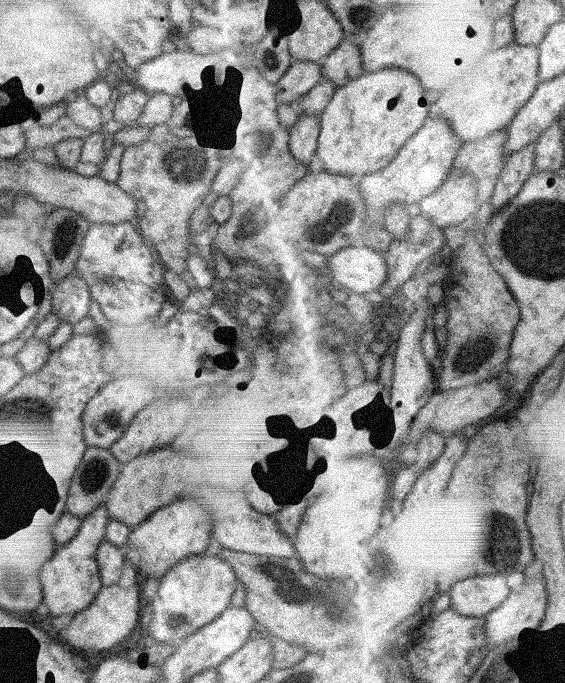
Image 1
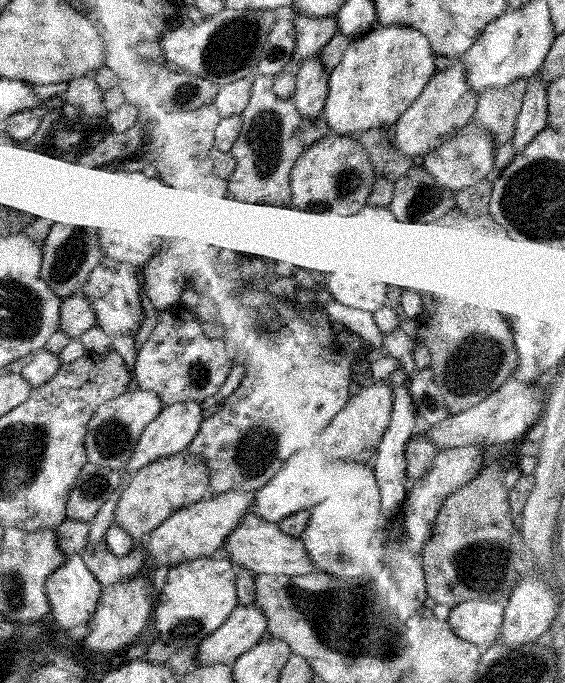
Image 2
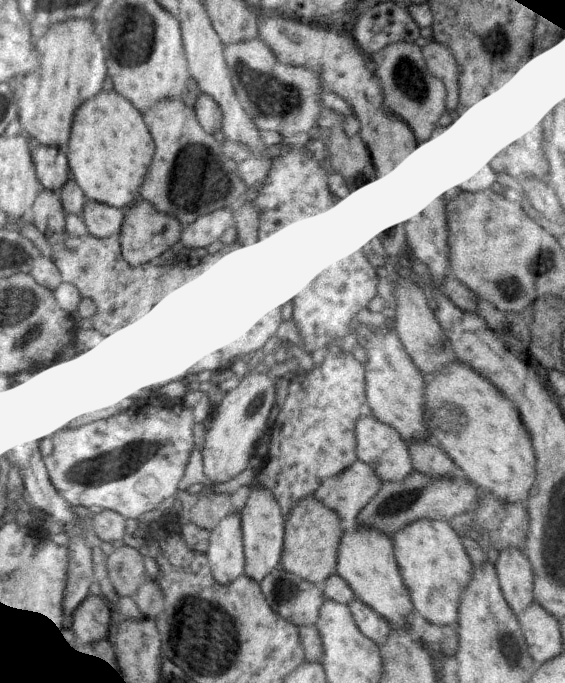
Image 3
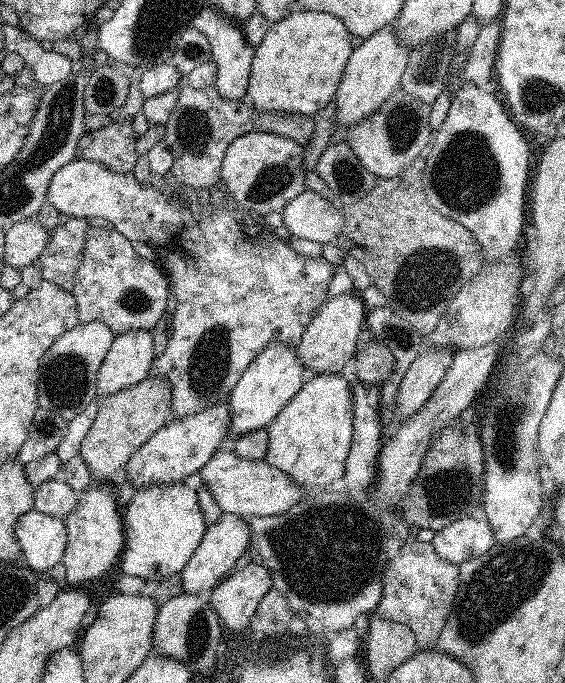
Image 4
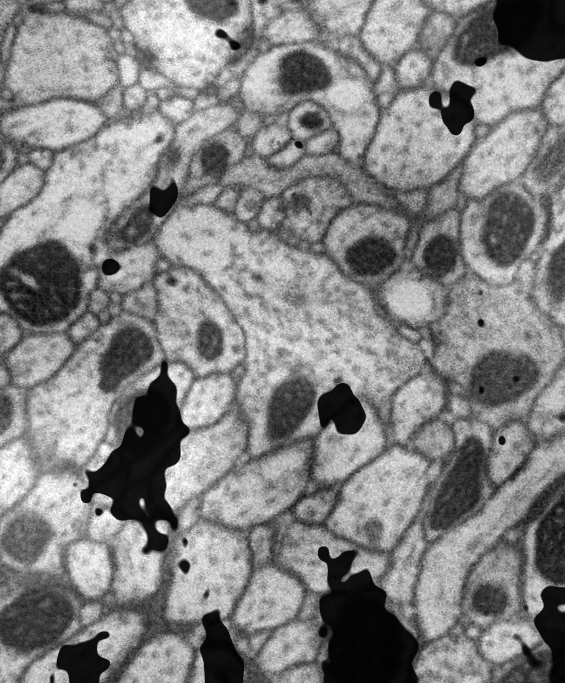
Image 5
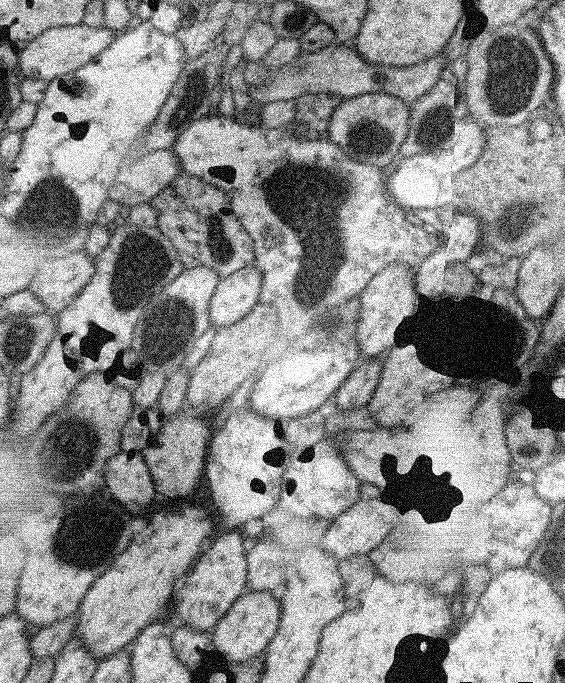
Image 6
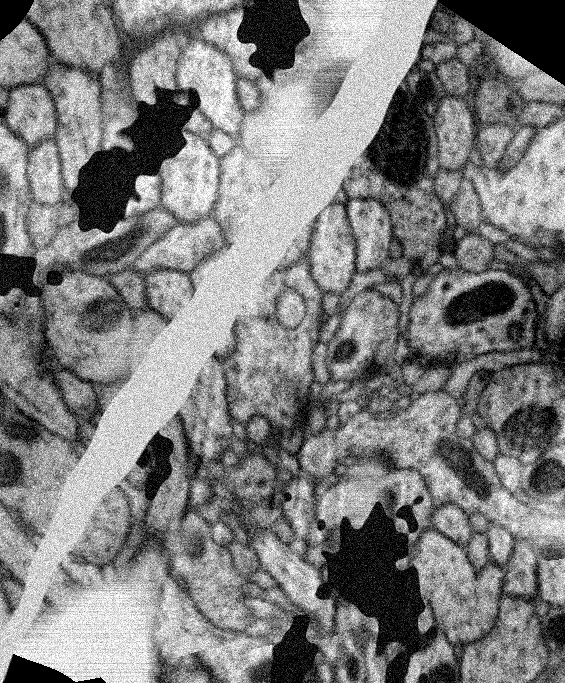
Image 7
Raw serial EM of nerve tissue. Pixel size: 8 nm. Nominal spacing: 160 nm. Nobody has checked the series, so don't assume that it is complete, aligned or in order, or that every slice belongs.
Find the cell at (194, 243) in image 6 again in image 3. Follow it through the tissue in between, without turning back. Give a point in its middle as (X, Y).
(230, 445)

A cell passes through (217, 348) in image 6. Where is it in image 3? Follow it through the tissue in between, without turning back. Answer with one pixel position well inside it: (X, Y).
(313, 534)

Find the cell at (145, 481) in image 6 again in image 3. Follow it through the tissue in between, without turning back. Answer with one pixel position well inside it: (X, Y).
(351, 661)

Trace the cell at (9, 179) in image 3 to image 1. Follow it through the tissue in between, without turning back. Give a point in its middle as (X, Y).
(313, 32)

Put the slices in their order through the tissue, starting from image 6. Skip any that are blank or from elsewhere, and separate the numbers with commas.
6, 5, 4, 2, 1, 7, 3

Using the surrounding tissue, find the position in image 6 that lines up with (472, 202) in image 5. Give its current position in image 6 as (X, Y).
(471, 56)

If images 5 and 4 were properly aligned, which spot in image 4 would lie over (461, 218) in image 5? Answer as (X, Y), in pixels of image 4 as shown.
(357, 122)

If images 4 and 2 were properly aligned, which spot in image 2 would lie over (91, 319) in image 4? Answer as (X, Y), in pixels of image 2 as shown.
(149, 374)

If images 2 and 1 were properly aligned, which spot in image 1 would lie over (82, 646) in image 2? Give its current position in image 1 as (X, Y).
(84, 623)

